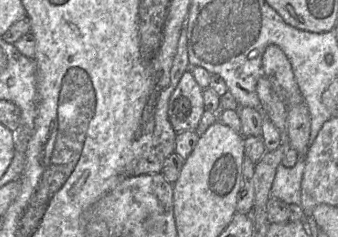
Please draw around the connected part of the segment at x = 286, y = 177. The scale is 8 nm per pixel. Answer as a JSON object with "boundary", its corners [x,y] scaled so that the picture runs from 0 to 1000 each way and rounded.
{"boundary":[[[902,658],[873,700],[825,692],[808,759],[799,835],[822,835],[846,861],[891,861],[891,768],[899,726]]]}

